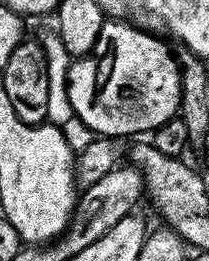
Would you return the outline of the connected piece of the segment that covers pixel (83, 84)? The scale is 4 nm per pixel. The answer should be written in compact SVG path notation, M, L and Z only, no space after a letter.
M123 19L104 20L101 35L91 52L72 60L67 76L69 101L77 121L88 125L92 134L100 137L122 137L131 139L134 133L150 134L161 123L173 119L183 104L181 75L176 54L163 41L158 41L154 32L136 27Z

